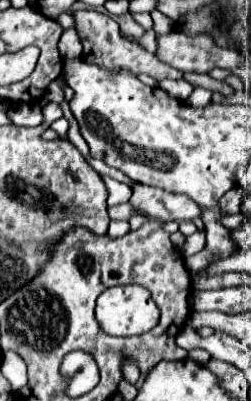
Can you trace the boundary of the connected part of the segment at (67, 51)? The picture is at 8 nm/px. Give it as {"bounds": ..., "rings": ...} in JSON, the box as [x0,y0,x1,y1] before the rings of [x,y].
{"bounds":[59,28,83,58],"rings":[[[71,28],[71,30],[63,30],[61,40],[59,40],[59,52],[63,58],[79,58],[83,52],[79,34]]]}

